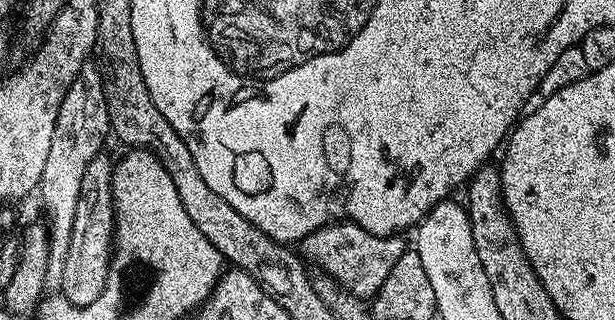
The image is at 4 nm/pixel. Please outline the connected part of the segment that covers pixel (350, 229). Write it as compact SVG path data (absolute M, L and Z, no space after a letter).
M331 222L329 226L306 235L298 244L298 250L313 267L321 266L318 268L332 277L338 285L354 296L368 300L379 292L382 284L386 284L386 276L390 276L394 264L398 264L398 256L404 254L406 243L402 239L400 236L366 232L366 228L362 228L357 222Z

